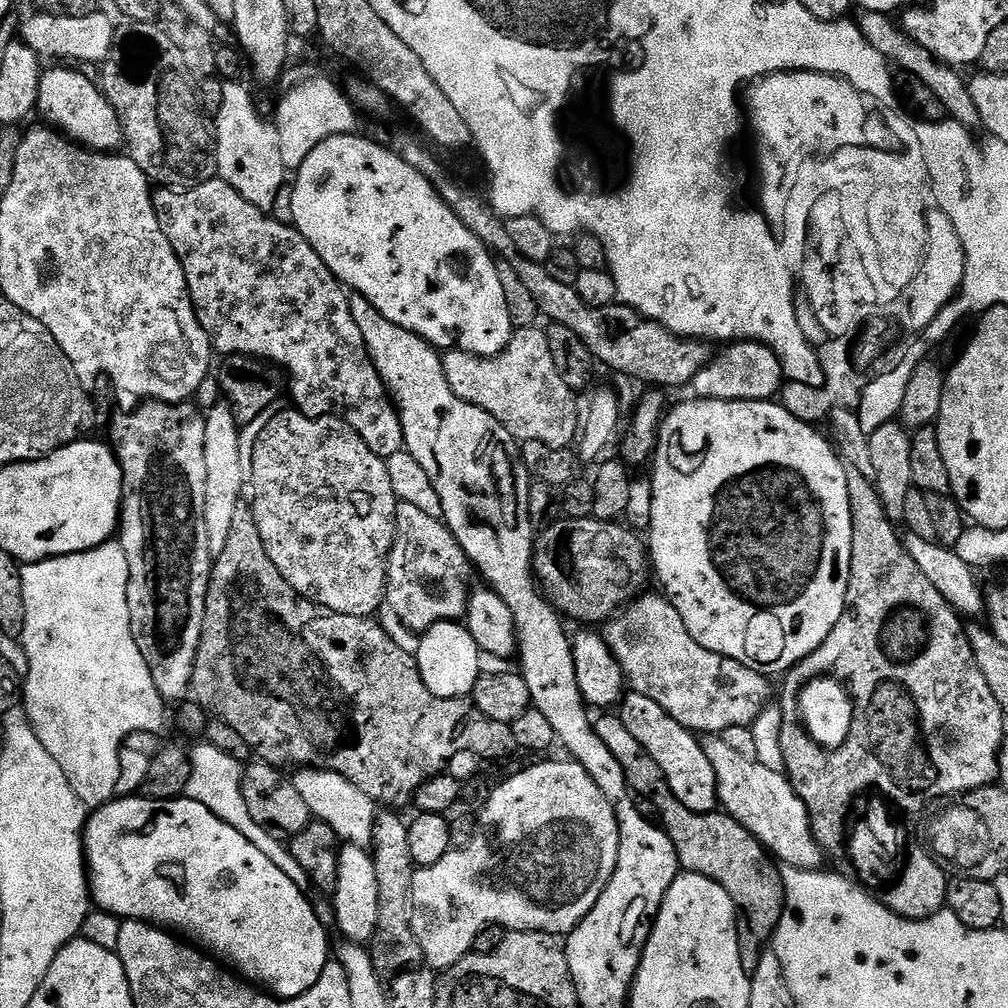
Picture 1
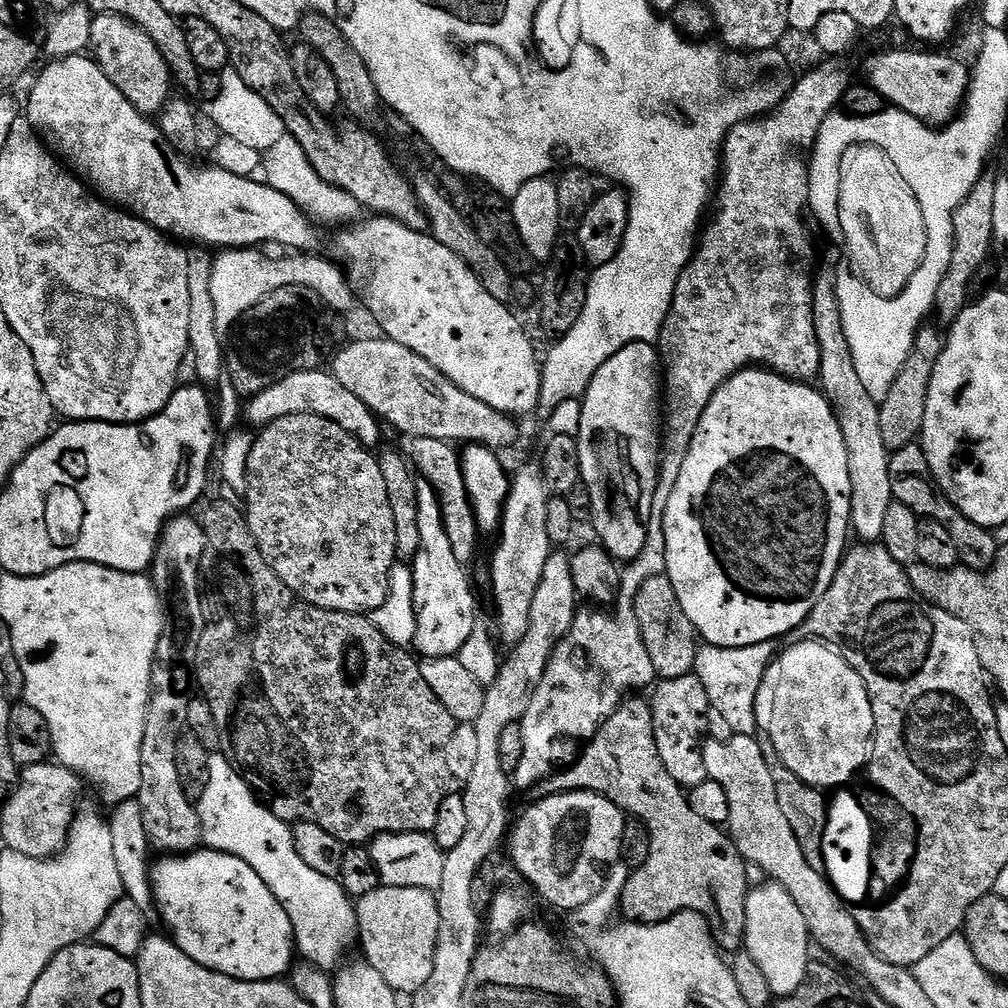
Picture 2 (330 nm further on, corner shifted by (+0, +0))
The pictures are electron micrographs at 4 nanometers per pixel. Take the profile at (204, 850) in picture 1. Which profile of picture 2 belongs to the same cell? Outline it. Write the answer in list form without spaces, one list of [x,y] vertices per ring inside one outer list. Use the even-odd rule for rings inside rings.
[[[201,846],[194,852],[168,854],[160,858],[157,864],[155,862],[151,865],[151,880],[153,898],[155,900],[155,911],[158,913],[158,916],[160,914],[161,918],[164,919],[164,924],[168,927],[168,929],[166,929],[167,935],[178,946],[178,950],[182,950],[182,954],[186,954],[186,958],[194,958],[194,962],[198,962],[198,966],[208,968],[218,974],[226,974],[235,980],[245,980],[246,982],[279,980],[287,977],[289,973],[291,973],[298,953],[296,951],[294,930],[290,926],[290,918],[286,914],[286,910],[282,910],[278,898],[274,898],[270,886],[266,886],[266,882],[262,882],[262,878],[258,878],[258,873],[254,871],[254,866],[246,866],[246,862],[242,862],[242,858],[238,858],[234,854],[216,852],[207,846]]]

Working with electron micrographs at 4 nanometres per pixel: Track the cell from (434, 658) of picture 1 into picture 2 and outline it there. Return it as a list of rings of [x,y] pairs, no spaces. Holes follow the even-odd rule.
[[[422,478],[416,481],[416,505],[418,506],[418,550],[416,557],[410,562],[417,622],[413,645],[421,657],[429,660],[447,656],[459,657],[462,646],[466,646],[466,638],[470,638],[470,634],[478,626],[476,592],[472,589],[471,578],[468,577],[469,569],[462,562],[458,562],[458,558],[454,558],[454,550],[450,547],[450,537],[447,536],[446,526],[442,522],[442,510],[438,498],[432,487]]]

